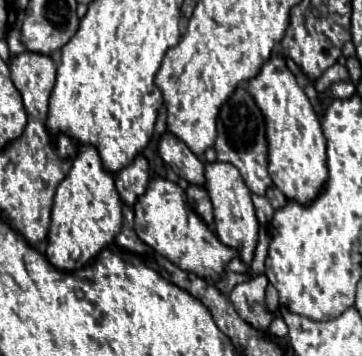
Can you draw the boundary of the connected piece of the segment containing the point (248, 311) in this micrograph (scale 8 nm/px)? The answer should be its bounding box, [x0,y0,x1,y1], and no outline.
[229,274,275,332]

